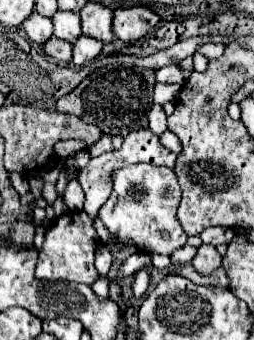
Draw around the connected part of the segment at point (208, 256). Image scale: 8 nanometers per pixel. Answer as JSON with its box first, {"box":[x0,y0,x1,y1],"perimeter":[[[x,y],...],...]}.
{"box":[193,245,221,275],"perimeter":[[[201,245],[197,249],[197,255],[193,257],[193,267],[201,275],[209,275],[213,269],[221,267],[221,255],[217,253],[217,249],[213,245]]]}

